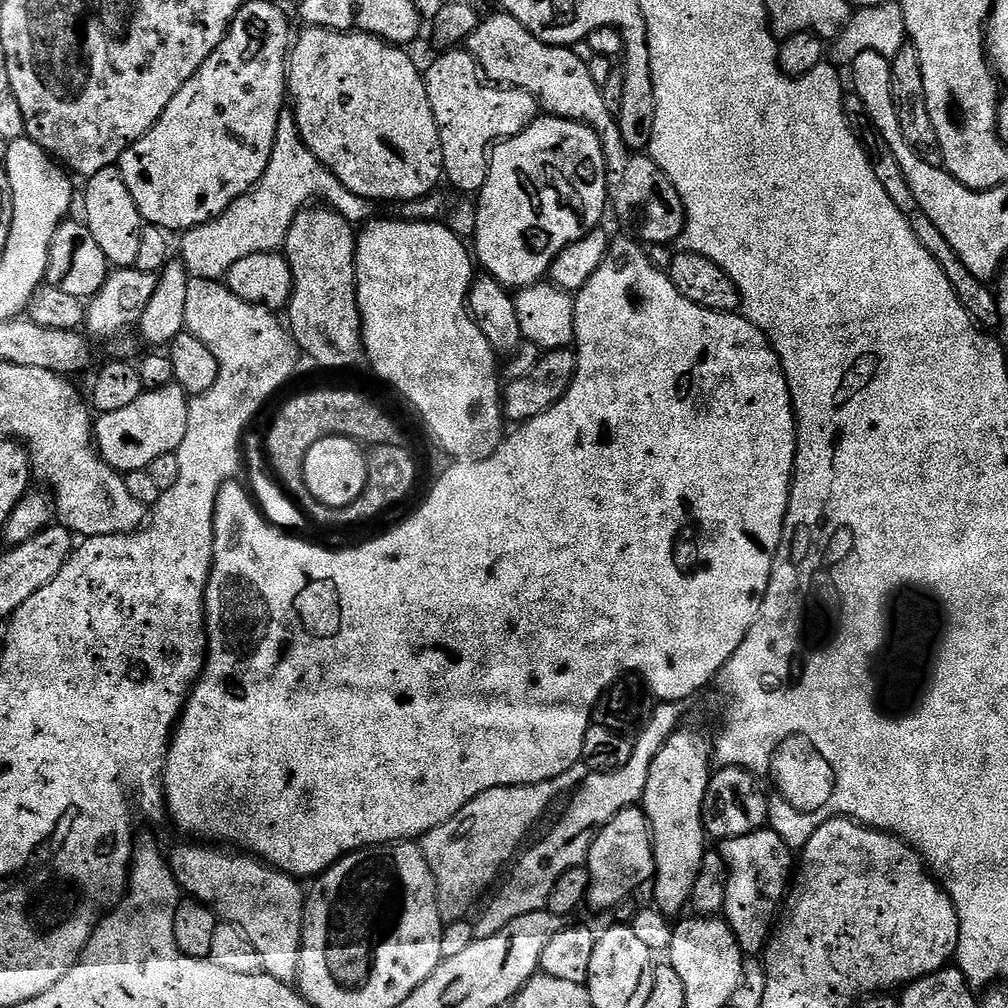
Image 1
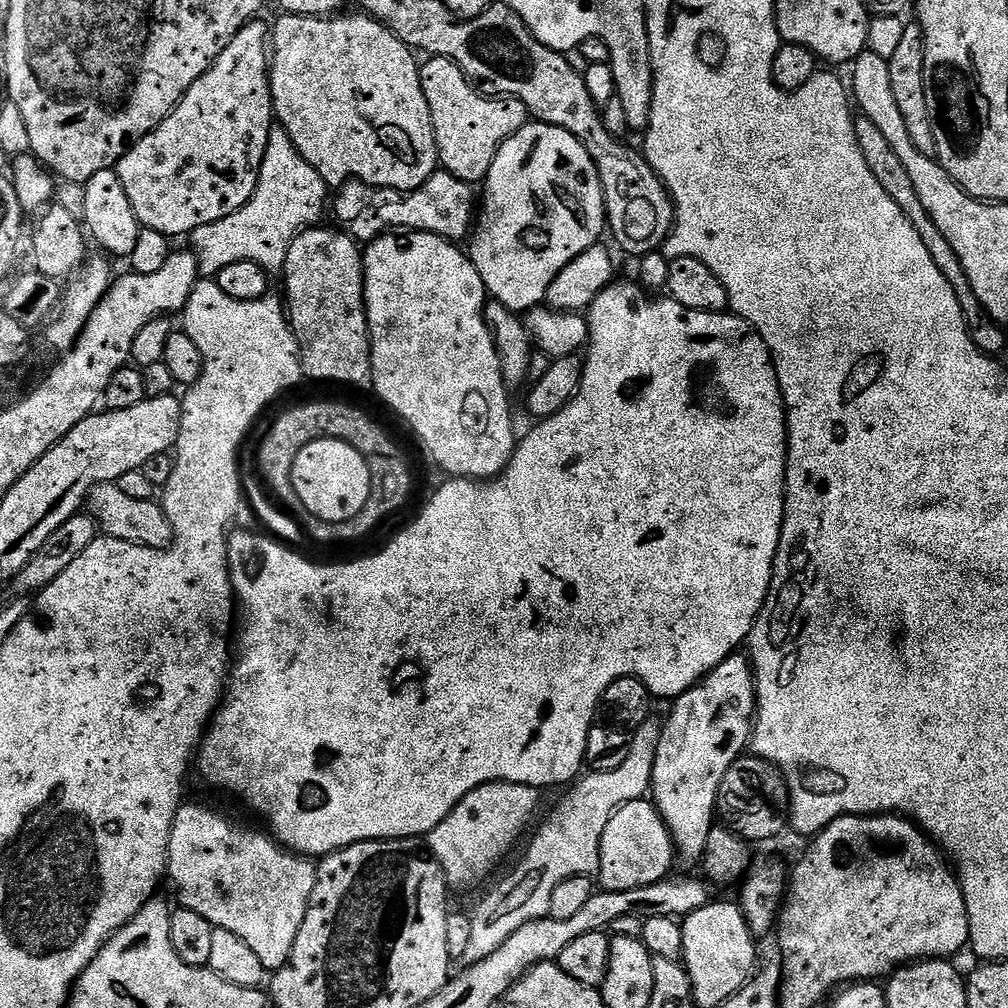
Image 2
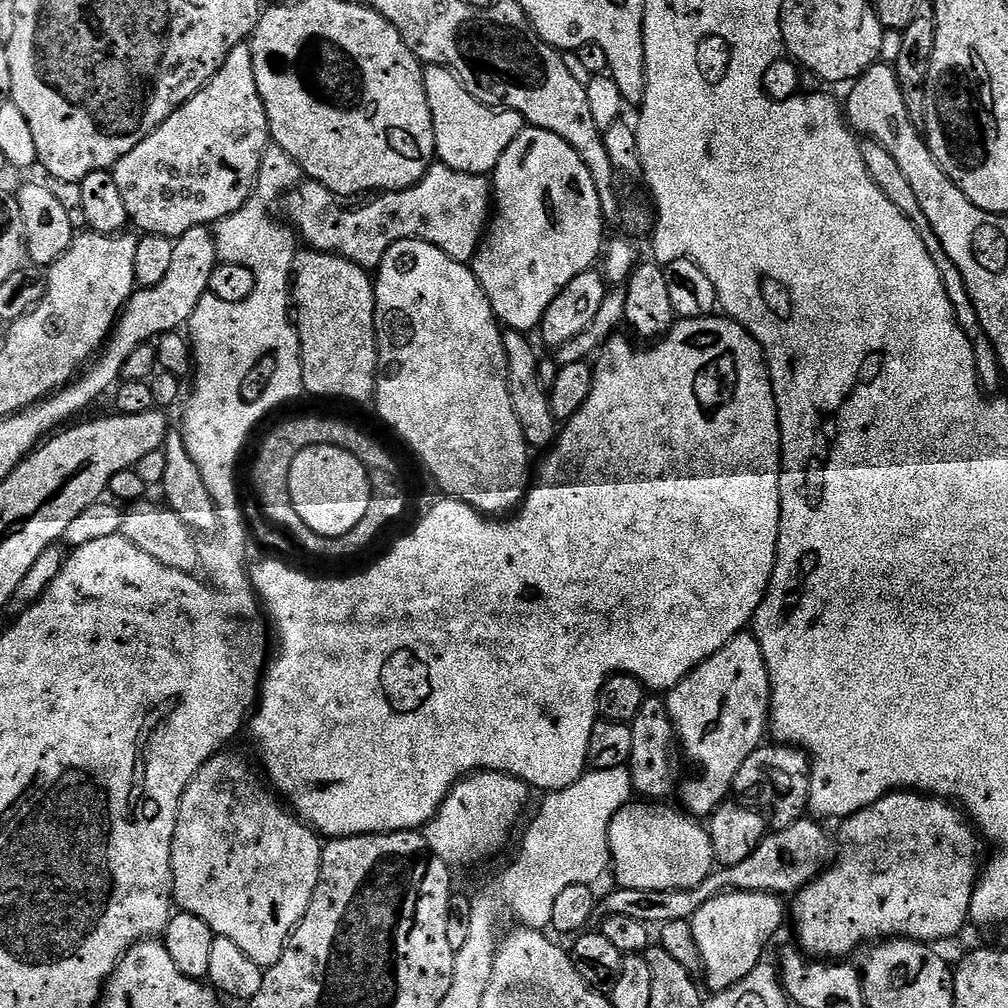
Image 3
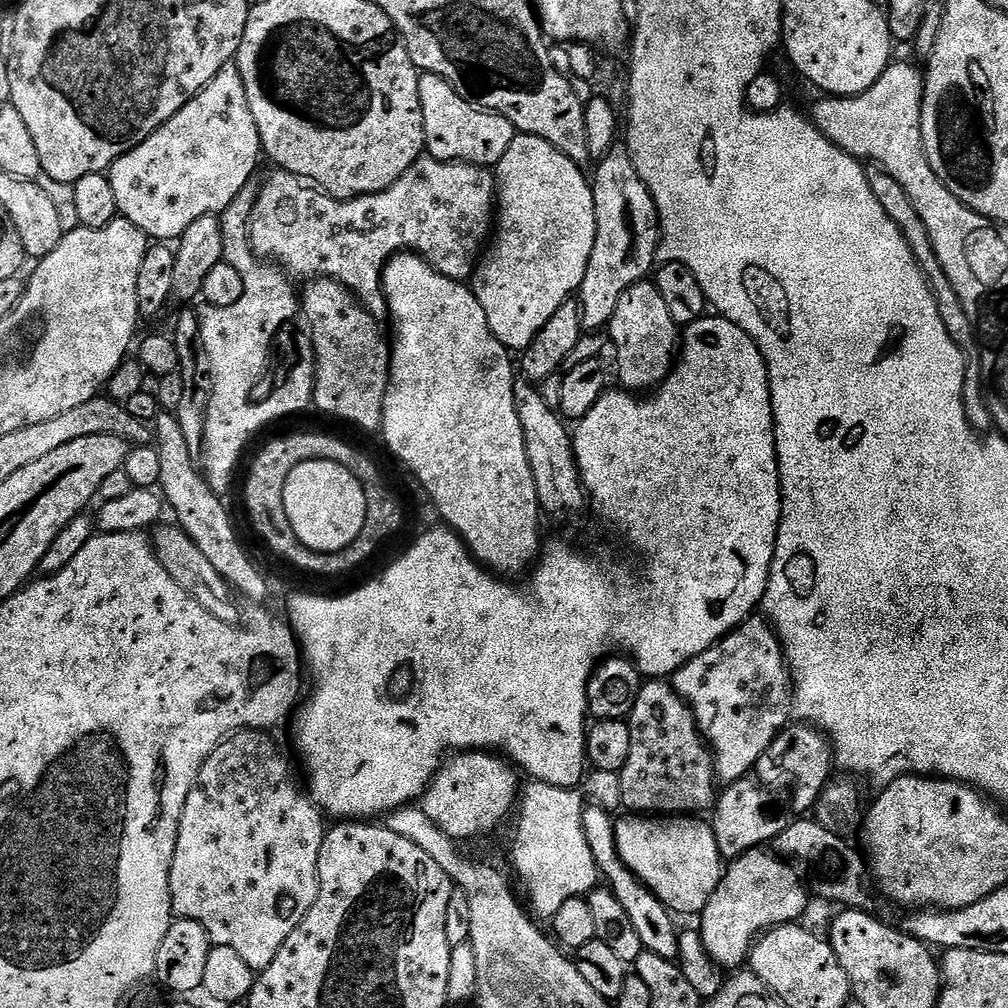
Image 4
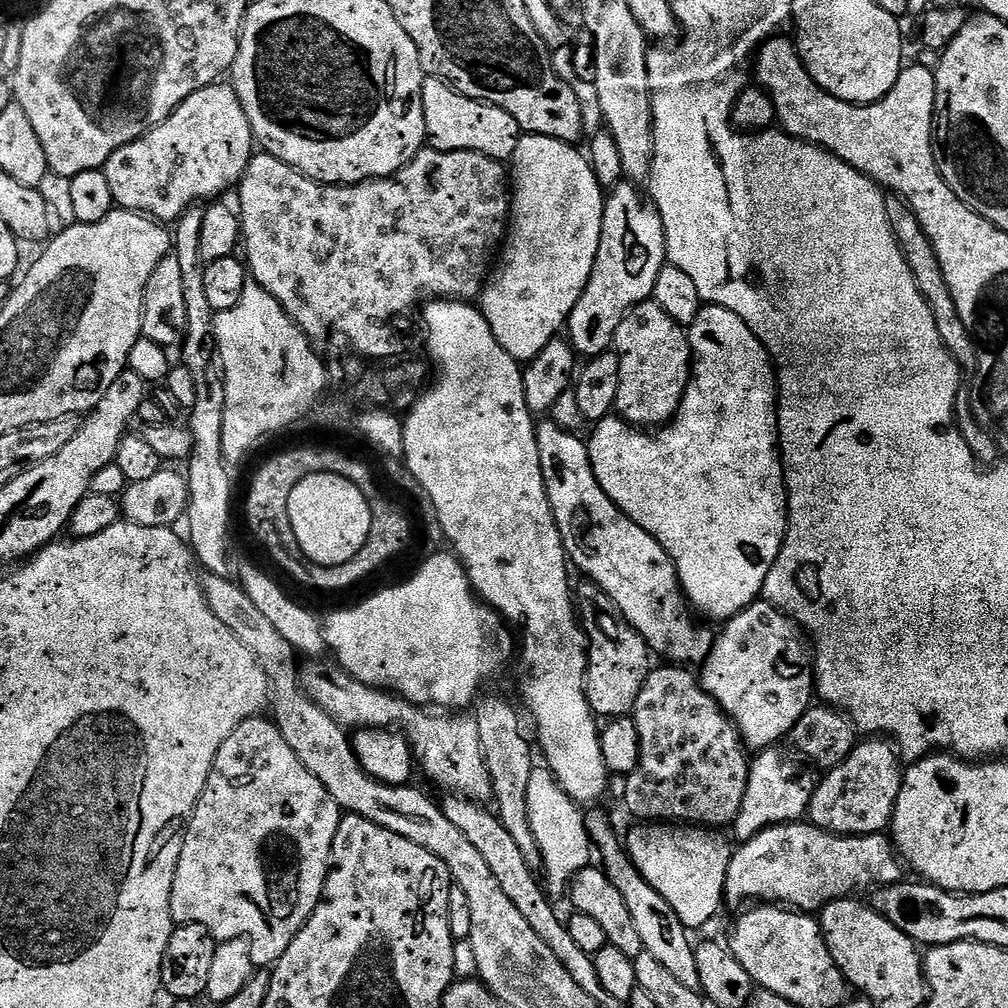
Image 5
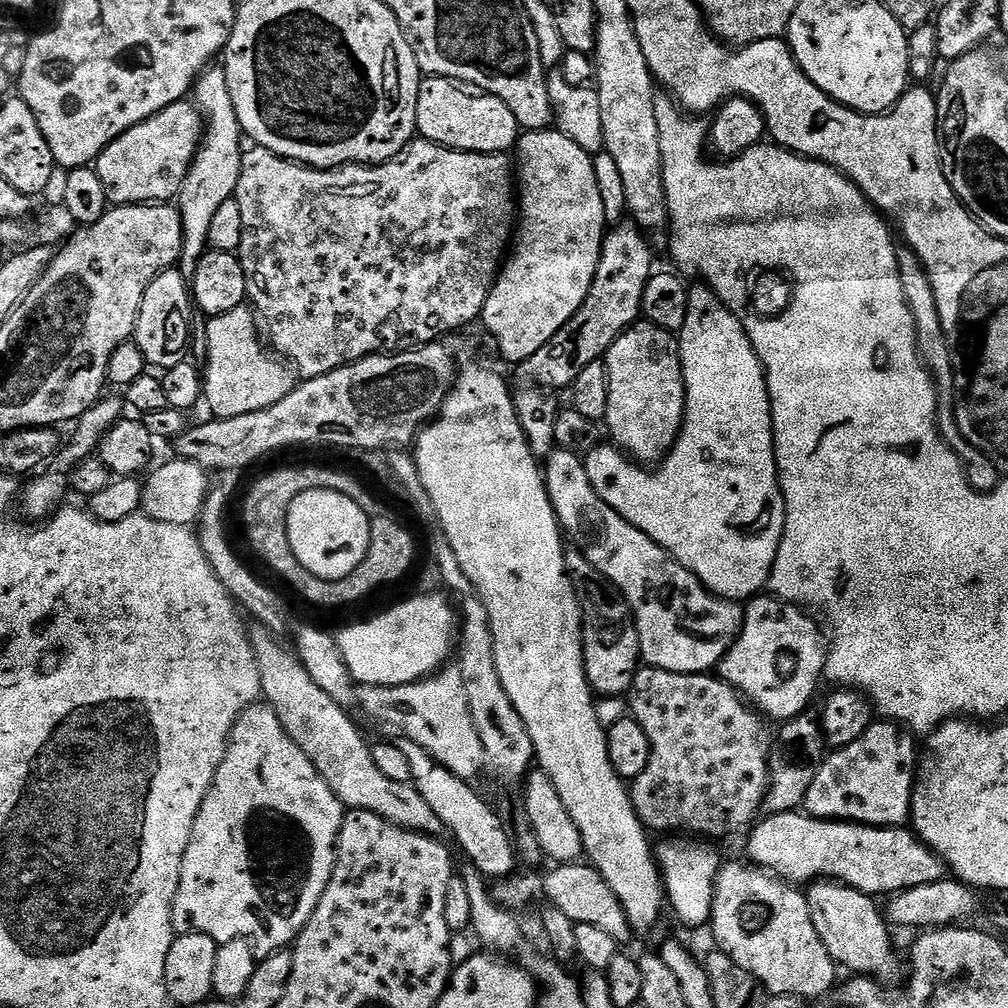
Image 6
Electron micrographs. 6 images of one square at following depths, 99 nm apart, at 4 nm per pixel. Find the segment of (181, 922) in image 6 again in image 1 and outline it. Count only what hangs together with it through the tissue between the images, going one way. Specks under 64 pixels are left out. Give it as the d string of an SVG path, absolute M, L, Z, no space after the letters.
M180 844L170 852L172 872L176 875L176 881L180 883L181 889L191 899L199 900L206 907L213 909L221 921L238 926L246 934L246 938L254 942L254 950L262 954L262 966L267 975L280 980L283 984L292 984L300 975L300 935L304 929L306 899L305 889L300 889L301 881L251 854L237 854L232 850L215 852L212 849L215 847L200 847L204 848L187 848L186 845Z

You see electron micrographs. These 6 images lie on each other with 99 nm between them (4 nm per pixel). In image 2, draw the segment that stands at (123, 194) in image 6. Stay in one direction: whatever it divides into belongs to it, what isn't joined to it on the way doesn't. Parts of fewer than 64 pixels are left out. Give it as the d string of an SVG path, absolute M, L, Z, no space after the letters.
M257 18L238 30L230 46L218 54L210 70L206 70L206 74L202 74L202 78L198 78L190 90L186 90L179 106L116 163L115 170L118 178L122 178L126 198L130 198L130 206L134 206L134 214L143 227L158 230L169 238L187 237L198 230L198 226L210 226L210 222L218 222L234 214L246 206L254 194L270 130L274 126L272 91L268 77L270 28L262 21L263 19Z

